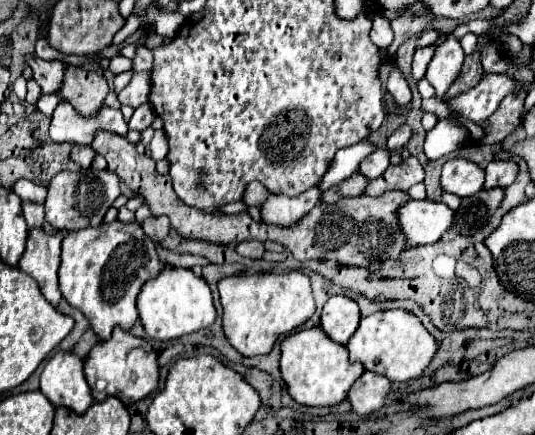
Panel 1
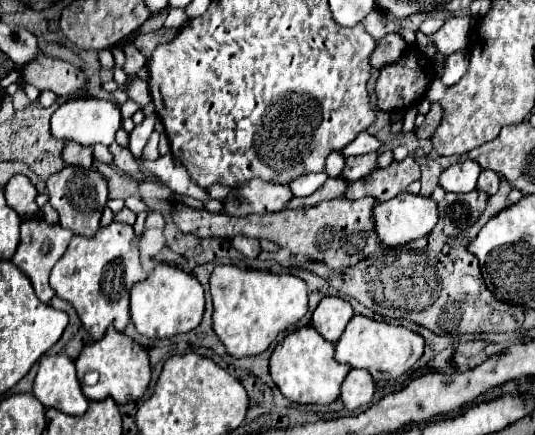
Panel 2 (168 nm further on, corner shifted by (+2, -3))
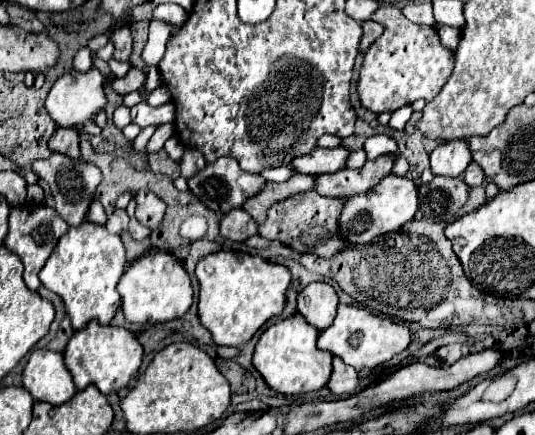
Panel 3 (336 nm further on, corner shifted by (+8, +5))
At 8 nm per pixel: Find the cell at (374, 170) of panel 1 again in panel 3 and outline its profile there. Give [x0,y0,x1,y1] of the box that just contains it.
[291,147,351,175]

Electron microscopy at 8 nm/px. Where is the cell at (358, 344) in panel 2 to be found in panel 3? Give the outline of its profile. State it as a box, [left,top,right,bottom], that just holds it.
[317,305,411,371]

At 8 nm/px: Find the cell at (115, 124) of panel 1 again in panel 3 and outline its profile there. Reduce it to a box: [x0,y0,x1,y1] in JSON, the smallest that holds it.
[45,67,107,127]

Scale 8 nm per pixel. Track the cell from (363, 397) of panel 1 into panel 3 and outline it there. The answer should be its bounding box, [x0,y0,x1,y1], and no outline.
[327,357,359,397]

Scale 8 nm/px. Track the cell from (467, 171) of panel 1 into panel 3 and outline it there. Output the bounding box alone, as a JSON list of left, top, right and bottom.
[431,141,473,177]

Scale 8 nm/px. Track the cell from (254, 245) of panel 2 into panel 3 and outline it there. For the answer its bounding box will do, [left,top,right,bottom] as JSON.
[221,209,257,241]

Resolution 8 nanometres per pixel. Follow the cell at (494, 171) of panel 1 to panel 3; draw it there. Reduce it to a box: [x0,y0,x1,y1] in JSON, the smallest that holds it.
[463,161,485,187]

